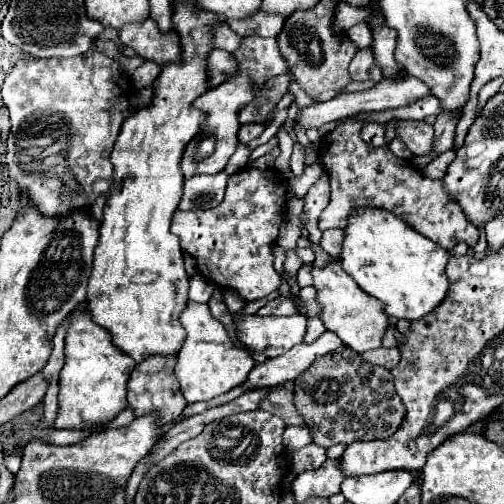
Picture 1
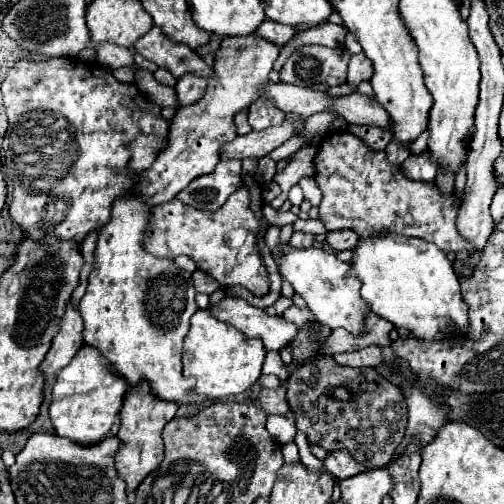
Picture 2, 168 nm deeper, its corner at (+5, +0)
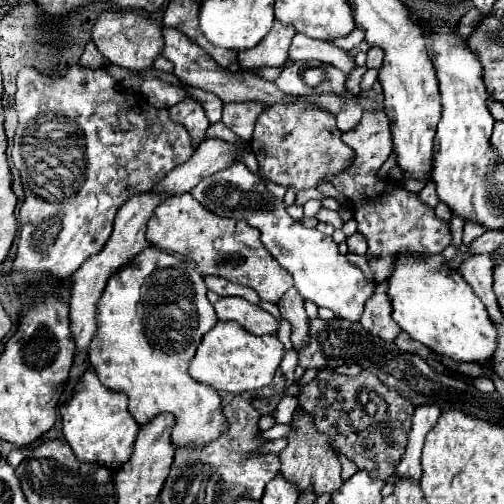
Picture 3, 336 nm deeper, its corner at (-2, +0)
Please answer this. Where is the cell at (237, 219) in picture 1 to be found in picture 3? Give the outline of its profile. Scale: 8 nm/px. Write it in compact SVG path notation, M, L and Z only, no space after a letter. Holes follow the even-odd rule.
M179 194L165 200L147 224L147 242L163 252L183 254L193 260L203 276L215 274L231 282L251 286L261 300L277 302L293 284L291 276L275 264L275 258L263 248L259 240L259 230L249 226L245 220L219 218L205 210L191 194Z

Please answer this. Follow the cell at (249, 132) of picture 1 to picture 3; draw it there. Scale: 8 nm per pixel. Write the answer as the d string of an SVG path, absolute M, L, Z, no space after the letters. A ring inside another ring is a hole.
M231 102L223 106L223 124L243 140L251 140L257 116L265 106L259 102Z

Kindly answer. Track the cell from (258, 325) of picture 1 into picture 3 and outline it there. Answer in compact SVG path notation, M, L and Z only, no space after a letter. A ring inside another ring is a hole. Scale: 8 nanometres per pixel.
M219 298L213 308L219 320L235 320L251 334L263 336L279 330L275 316L265 312L261 306L247 302L245 298Z

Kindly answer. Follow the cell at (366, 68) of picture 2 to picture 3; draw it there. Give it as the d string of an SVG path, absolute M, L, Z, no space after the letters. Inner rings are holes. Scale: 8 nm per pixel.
M369 48L365 68L381 68L383 64L383 50L381 48Z

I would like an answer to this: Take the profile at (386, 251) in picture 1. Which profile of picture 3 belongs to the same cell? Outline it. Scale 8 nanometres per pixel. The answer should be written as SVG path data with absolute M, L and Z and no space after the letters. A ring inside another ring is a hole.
M399 252L399 256L393 256L393 274L385 282L389 286L387 296L393 308L393 314L391 314L393 320L401 326L403 332L413 336L417 342L457 362L479 362L481 364L493 356L493 350L497 346L495 326L489 320L483 302L473 294L465 278L457 270L447 268L447 260L443 254L419 256L417 252Z

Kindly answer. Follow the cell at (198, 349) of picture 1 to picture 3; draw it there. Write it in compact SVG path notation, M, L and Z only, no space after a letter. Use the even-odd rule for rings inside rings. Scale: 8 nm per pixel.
M217 322L207 336L203 336L191 364L189 374L197 382L209 384L215 390L225 390L231 394L241 394L245 390L259 390L269 386L273 380L279 362L283 360L285 348L277 340L277 336L255 336L241 328L239 324L231 322Z

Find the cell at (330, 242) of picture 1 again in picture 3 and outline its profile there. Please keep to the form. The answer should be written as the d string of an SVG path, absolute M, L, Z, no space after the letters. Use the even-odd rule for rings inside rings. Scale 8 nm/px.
M359 232L351 234L345 242L347 242L347 246L349 246L349 252L353 252L353 254L365 254L365 252L367 252L365 236L363 236L363 234L359 234Z

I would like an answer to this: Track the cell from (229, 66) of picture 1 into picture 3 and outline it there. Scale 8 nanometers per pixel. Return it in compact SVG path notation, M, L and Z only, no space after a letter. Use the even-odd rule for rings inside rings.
M185 98L179 104L171 106L169 116L171 116L171 120L183 124L189 130L195 146L205 140L205 130L209 126L209 120L205 116L201 102L197 102L195 98Z

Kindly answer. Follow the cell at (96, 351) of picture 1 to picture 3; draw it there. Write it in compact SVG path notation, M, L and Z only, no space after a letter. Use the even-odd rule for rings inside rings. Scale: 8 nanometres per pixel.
M89 368L79 378L73 396L59 408L59 412L63 420L65 440L73 448L77 460L99 462L109 466L111 470L117 470L127 460L127 456L131 456L139 424L127 412L127 396L123 396L121 392L111 392L111 388L103 388L93 368Z

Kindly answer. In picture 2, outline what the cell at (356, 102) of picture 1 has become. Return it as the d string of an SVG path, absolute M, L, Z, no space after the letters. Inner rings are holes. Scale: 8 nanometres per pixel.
M288 116L288 120L284 120L284 124L276 128L266 128L262 132L250 132L246 136L236 136L232 142L220 148L220 158L222 160L232 160L232 158L244 160L244 158L262 158L270 154L272 150L282 146L292 136L292 132L288 132L288 124L292 124L292 120L300 120L300 118Z

